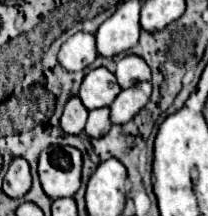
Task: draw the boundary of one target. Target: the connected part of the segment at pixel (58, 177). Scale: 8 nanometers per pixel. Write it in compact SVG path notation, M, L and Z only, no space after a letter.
M47 146L39 156L39 178L45 194L55 200L73 196L81 186L81 152L73 146Z

